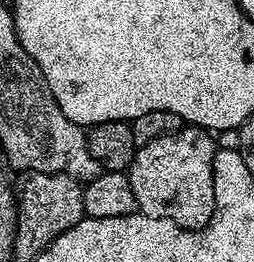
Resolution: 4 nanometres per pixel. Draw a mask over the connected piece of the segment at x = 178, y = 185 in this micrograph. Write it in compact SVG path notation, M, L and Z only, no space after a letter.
M184 126L174 134L159 136L150 142L139 145L132 159L132 165L126 170L130 190L134 190L137 209L146 216L154 217L158 222L172 220L180 227L189 230L205 228L212 219L213 208L216 207L214 161L218 144L215 144L211 139L215 140L203 128Z

